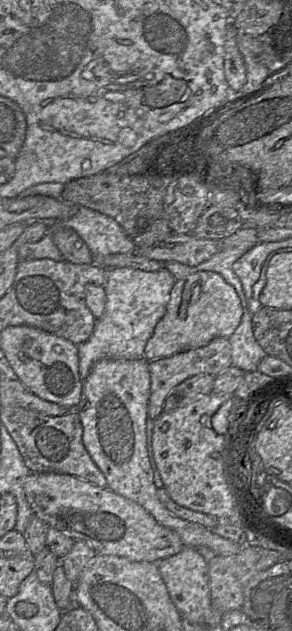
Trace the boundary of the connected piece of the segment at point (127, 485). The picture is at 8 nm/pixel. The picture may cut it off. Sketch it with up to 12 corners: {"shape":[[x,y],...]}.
{"shape":[[145,358],[102,359],[75,410],[107,487],[184,547],[245,546],[172,514],[146,448]]}

